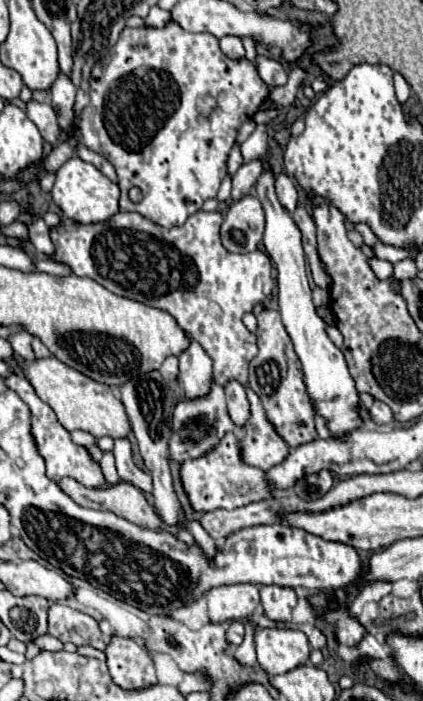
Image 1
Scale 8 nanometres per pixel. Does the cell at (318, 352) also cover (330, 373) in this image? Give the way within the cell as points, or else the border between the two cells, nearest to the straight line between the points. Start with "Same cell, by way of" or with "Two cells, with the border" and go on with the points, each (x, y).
Same cell, by way of (325, 363)

